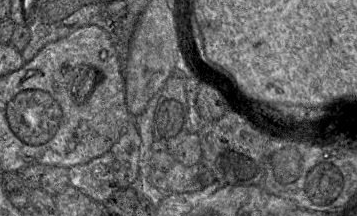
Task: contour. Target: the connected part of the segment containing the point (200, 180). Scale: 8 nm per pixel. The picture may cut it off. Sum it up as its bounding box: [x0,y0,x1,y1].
[166,161,216,193]

